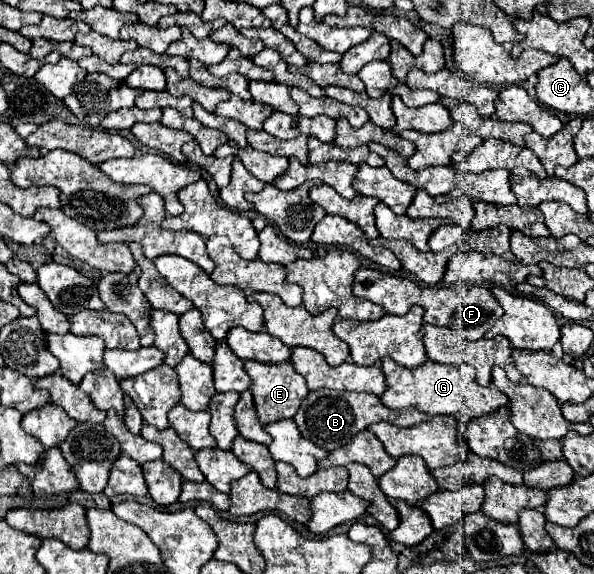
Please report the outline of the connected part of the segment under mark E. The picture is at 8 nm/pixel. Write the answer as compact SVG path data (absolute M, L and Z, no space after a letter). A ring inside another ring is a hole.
M244 362L246 372L252 378L252 396L254 396L254 406L258 410L258 416L264 424L270 422L278 422L284 418L294 418L294 414L300 408L300 402L304 400L304 396L308 396L308 388L304 378L292 368L292 362L284 362L284 364L262 364L262 362Z

